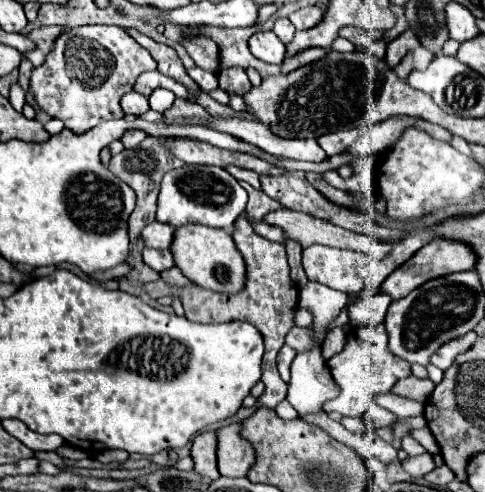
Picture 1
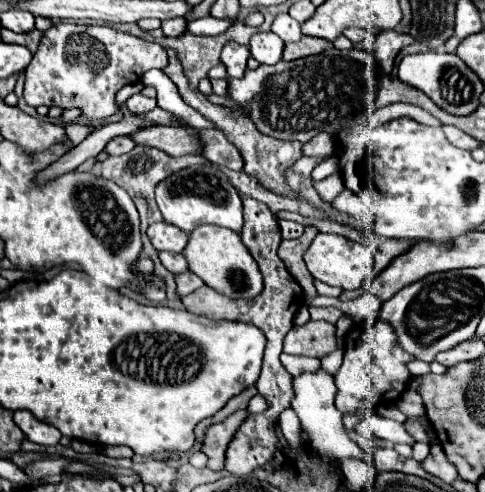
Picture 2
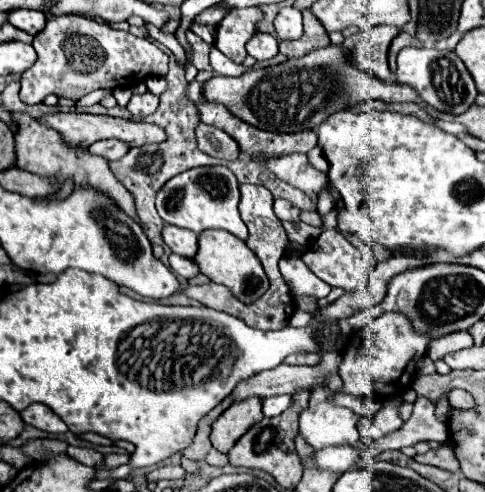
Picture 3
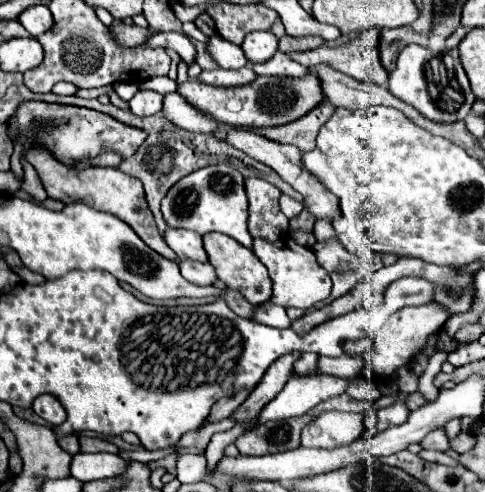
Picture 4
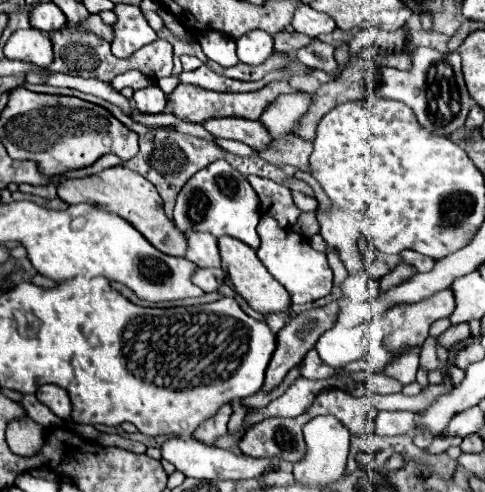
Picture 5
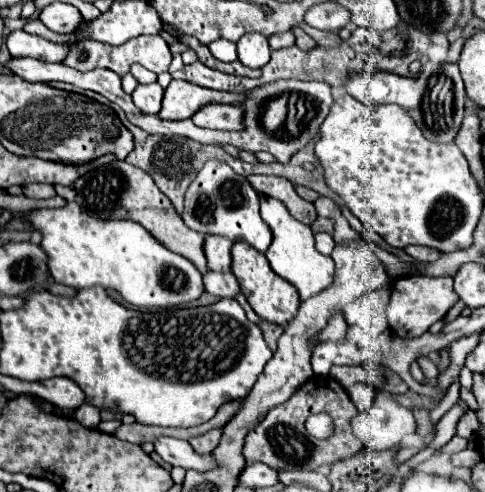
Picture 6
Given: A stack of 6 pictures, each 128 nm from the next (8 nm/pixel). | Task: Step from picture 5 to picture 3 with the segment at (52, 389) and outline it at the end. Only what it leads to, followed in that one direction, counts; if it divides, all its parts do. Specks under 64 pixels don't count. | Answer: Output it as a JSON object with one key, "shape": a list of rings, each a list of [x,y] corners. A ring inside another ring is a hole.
{"shape":[[[30,404],[24,412],[20,412],[24,422],[40,428],[40,430],[46,430],[46,432],[66,432],[66,424],[64,420],[60,420],[58,416],[54,416],[54,412],[46,406],[46,404]]]}

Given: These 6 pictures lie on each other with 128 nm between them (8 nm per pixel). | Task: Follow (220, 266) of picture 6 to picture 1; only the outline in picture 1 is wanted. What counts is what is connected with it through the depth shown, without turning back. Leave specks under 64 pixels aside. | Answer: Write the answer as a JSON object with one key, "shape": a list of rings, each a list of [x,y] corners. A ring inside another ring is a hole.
{"shape":[[[154,222],[154,224],[148,224],[144,230],[142,230],[142,240],[146,244],[146,248],[170,248],[172,246],[172,240],[174,240],[174,228],[168,226],[168,224],[162,224],[162,222]]]}

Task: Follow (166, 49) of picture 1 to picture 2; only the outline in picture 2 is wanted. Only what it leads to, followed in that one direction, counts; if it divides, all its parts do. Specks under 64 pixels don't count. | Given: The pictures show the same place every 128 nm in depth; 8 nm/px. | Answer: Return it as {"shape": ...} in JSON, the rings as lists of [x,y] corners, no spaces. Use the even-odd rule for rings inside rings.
{"shape":[[[168,50],[168,56],[170,56],[170,64],[164,68],[164,72],[172,78],[172,82],[178,86],[180,90],[180,96],[186,104],[190,104],[194,110],[198,110],[204,118],[208,118],[218,130],[222,130],[226,134],[226,138],[240,150],[242,158],[244,158],[244,172],[256,176],[262,186],[270,188],[272,192],[276,194],[284,194],[284,196],[290,196],[290,188],[286,186],[284,182],[284,170],[290,168],[290,164],[294,164],[300,156],[302,156],[302,142],[288,142],[288,140],[276,140],[276,138],[270,138],[270,136],[264,136],[262,132],[256,130],[256,126],[252,124],[252,120],[248,120],[248,116],[244,116],[242,112],[236,112],[228,106],[216,106],[216,104],[210,104],[206,100],[204,94],[200,94],[198,90],[190,90],[188,88],[188,80],[186,76],[182,74],[182,68],[180,68],[180,62],[176,60],[176,54]]]}

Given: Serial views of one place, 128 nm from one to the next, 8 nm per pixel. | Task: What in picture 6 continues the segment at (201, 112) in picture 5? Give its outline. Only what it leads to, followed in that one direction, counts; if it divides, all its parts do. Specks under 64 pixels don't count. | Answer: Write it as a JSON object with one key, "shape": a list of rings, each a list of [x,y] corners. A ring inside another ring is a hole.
{"shape":[[[172,80],[170,86],[164,90],[164,100],[158,116],[162,120],[186,120],[204,104],[210,104],[210,102],[240,104],[242,100],[244,100],[242,94],[218,92],[218,90],[202,88],[184,80]]]}

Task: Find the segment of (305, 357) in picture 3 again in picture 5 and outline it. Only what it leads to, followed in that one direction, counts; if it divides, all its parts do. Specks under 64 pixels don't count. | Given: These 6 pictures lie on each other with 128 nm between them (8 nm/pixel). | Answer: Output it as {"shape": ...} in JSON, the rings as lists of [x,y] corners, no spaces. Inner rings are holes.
{"shape":[[[310,350],[308,356],[304,358],[304,366],[302,366],[302,376],[308,380],[328,380],[328,376],[334,376],[334,368],[330,368],[328,364],[324,364],[316,350]]]}

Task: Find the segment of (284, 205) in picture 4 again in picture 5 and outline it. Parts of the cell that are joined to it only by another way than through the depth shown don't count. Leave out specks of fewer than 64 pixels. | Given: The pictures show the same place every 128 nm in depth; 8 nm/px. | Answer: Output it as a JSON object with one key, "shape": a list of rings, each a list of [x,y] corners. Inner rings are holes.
{"shape":[[[292,192],[294,196],[294,204],[302,210],[302,212],[314,212],[318,208],[318,202],[314,196],[306,196],[302,192]]]}

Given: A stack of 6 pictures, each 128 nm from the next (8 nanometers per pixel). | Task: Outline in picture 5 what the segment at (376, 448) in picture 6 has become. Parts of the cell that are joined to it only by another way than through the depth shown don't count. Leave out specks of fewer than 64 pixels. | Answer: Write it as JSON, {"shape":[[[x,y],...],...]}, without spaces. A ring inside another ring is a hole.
{"shape":[[[378,412],[376,430],[378,436],[402,436],[416,426],[412,412]]]}

